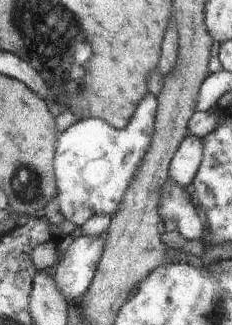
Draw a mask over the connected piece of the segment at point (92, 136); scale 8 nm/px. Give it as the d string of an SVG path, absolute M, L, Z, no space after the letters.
M147 93L127 128L116 129L98 118L73 123L61 133L57 145L55 173L61 198L61 214L67 221L81 227L94 216L112 216L123 202L136 171L144 163L156 133L159 103Z

